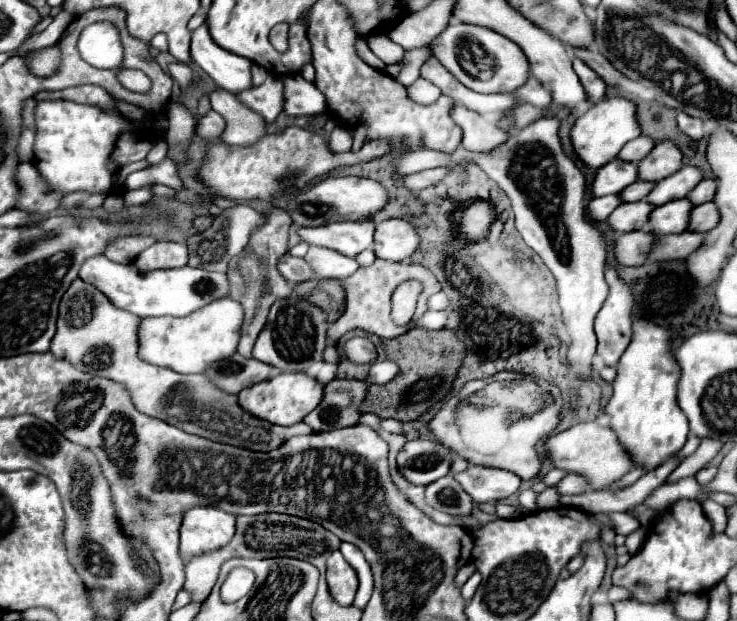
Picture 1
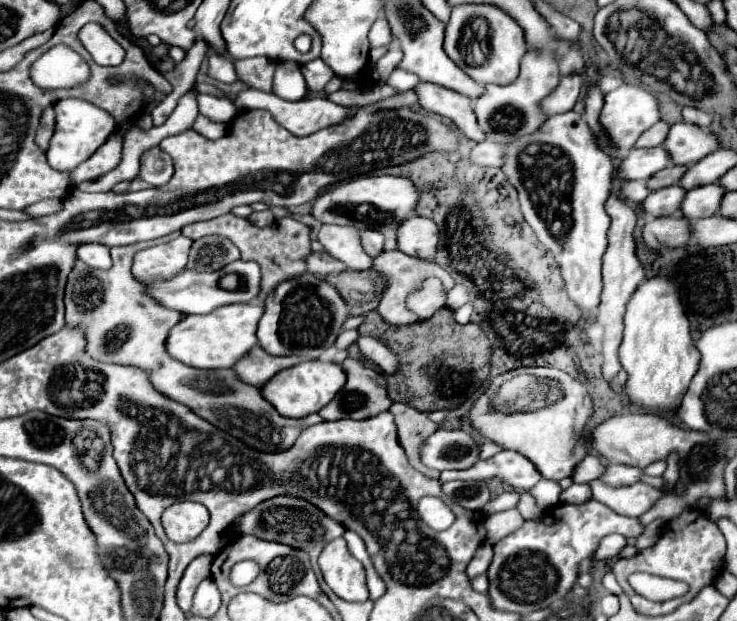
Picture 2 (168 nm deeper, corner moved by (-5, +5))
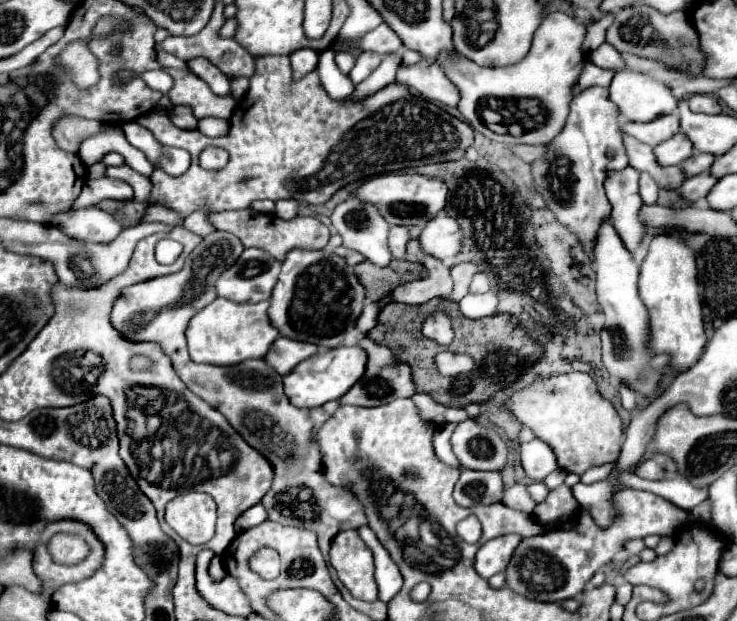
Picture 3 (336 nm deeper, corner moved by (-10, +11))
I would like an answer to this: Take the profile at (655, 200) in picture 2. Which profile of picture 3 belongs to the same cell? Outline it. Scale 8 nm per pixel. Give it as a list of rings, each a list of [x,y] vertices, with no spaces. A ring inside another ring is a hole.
[[[709,171],[707,173],[699,173],[699,175],[693,175],[689,179],[683,181],[681,189],[679,189],[679,195],[691,203],[707,197],[707,193],[713,189],[713,185],[717,183],[719,179],[715,175],[711,175]]]

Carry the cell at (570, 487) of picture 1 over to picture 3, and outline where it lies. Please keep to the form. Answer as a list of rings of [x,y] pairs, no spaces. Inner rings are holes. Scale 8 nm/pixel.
[[[647,459],[647,461],[639,463],[637,469],[635,469],[635,473],[639,477],[643,477],[643,479],[653,479],[653,481],[659,481],[659,479],[665,479],[667,477],[665,469],[655,459]]]

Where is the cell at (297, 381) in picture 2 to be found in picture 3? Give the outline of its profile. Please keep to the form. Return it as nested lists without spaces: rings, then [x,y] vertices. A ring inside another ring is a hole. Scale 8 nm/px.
[[[355,345],[355,347],[335,347],[321,351],[307,361],[299,363],[289,375],[285,375],[285,393],[291,397],[293,405],[299,407],[319,407],[331,399],[343,397],[365,373],[367,365],[367,353]]]

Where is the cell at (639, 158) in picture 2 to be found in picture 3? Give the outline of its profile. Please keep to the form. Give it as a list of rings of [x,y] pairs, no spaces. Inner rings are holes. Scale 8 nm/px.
[[[677,133],[675,137],[655,147],[655,155],[657,155],[657,161],[661,161],[661,165],[679,165],[693,153],[695,153],[693,143],[683,133]]]

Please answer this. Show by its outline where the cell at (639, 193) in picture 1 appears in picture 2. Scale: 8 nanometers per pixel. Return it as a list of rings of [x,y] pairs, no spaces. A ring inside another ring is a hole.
[[[668,165],[666,169],[658,171],[658,175],[652,175],[648,181],[646,181],[646,187],[650,191],[656,191],[656,189],[664,189],[664,187],[670,187],[670,185],[676,185],[678,179],[682,177],[682,171],[686,171],[686,167],[678,167],[678,165]]]

